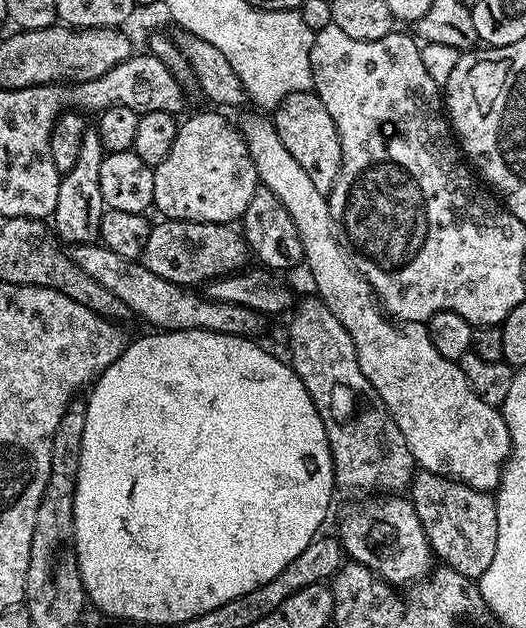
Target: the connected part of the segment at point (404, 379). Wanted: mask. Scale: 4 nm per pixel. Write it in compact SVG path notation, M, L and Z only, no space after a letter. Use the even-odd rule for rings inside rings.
M257 112L246 113L240 120L240 132L246 140L252 163L256 167L261 188L272 191L280 203L284 203L284 211L292 215L292 223L296 223L296 231L302 239L302 255L305 268L310 268L310 277L314 280L317 300L340 319L344 331L352 335L352 343L356 347L356 355L360 363L360 371L372 383L378 392L378 398L390 412L390 418L400 427L404 439L410 448L415 462L427 473L438 473L441 477L452 477L463 485L471 485L483 491L497 490L498 481L502 478L502 470L510 457L510 431L506 420L495 406L484 403L480 395L472 391L468 379L462 373L461 364L444 359L436 347L432 347L429 336L409 337L383 310L370 290L370 284L358 274L342 247L338 234L334 232L334 220L330 214L330 203L327 194L320 192L316 183L308 179L308 174L296 159L292 159L288 147L280 143L280 135L276 135L273 120L269 116Z

